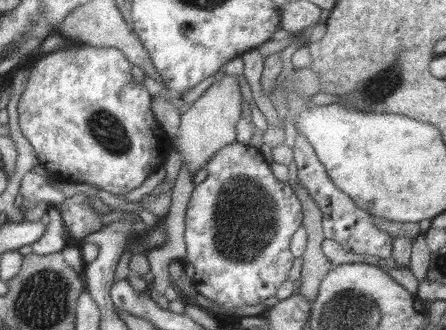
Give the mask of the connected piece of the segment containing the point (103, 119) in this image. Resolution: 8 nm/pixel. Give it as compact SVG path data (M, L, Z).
M70 45L66 48L52 51L42 57L38 64L30 68L30 75L27 78L27 82L25 82L23 93L20 94L20 99L17 104L19 124L23 136L29 140L36 150L39 164L44 167L44 170L50 177L58 181L77 184L83 182L96 184L100 186L102 190L112 192L123 199L123 196L127 192L141 186L149 174L156 172L165 164L165 158L167 158L168 154L173 150L173 140L165 134L165 131L161 128L161 125L156 120L156 116L152 111L151 105L154 97L147 91L143 83L139 84L133 79L131 68L132 64L125 58L122 50L88 45Z

